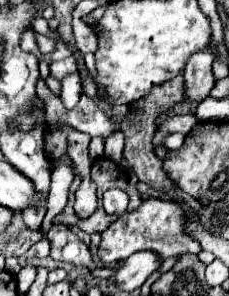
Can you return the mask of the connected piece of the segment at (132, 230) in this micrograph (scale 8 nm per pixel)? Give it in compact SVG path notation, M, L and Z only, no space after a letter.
M149 198L143 202L133 212L125 212L119 216L117 222L113 222L103 234L101 234L101 244L99 244L99 260L103 264L117 264L119 260L139 252L139 250L151 250L157 256L171 258L179 254L199 254L201 246L183 232L185 226L185 214L179 202L173 200L157 200Z

